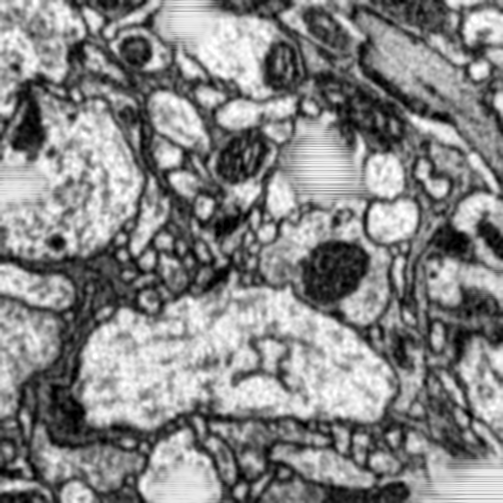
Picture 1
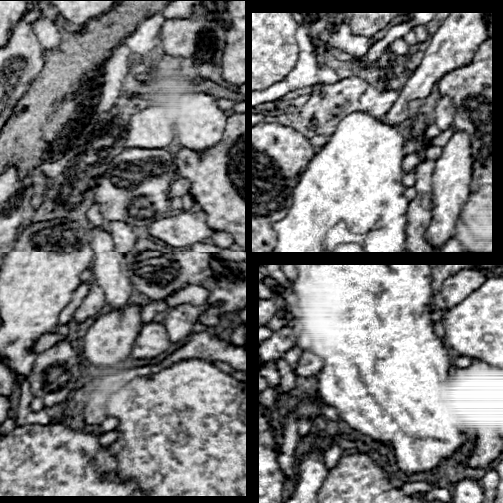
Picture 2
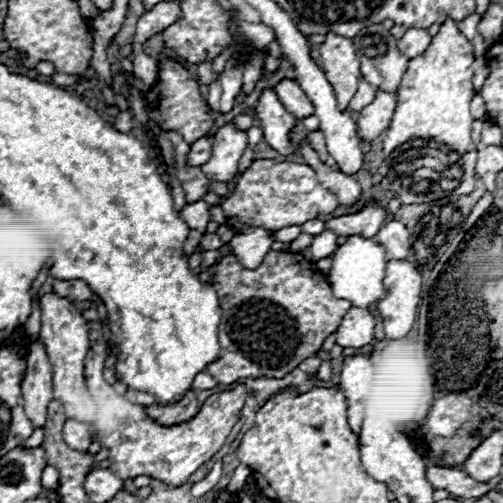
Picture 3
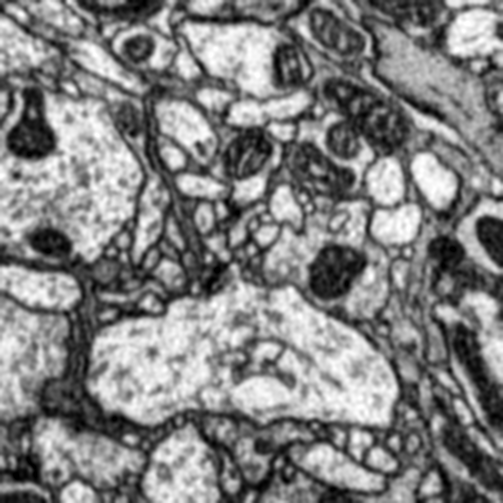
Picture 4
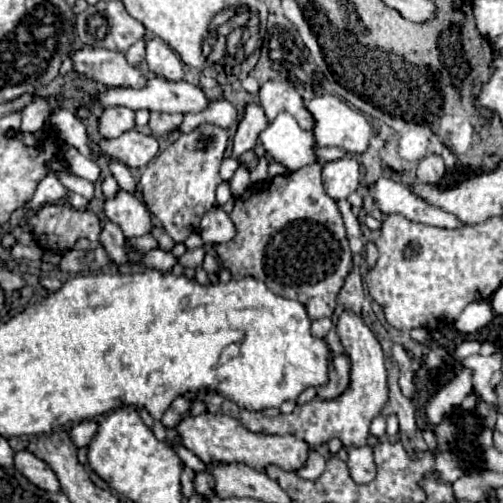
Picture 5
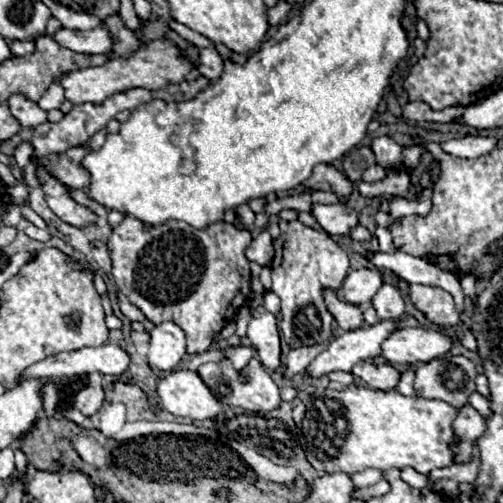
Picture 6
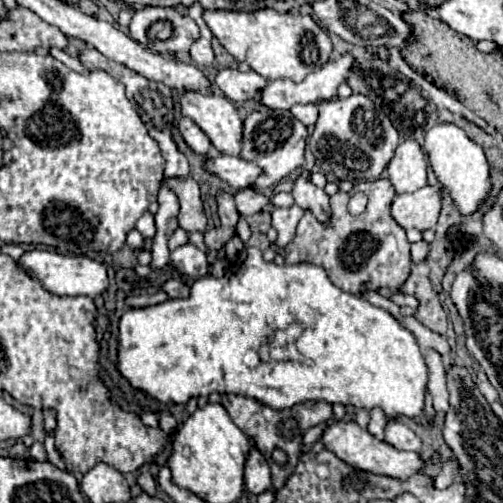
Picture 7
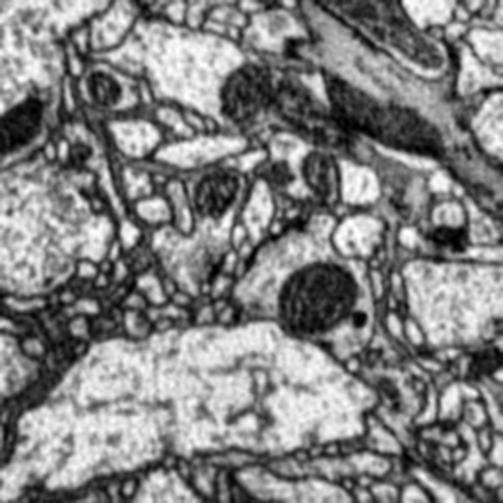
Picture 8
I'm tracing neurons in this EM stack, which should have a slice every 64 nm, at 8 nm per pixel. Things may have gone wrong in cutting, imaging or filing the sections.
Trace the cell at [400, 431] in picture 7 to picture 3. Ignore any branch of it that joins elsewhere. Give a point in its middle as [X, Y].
[101, 485]

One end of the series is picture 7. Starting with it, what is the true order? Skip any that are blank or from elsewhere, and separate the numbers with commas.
7, 4, 1, 2, 8, 6, 5, 3

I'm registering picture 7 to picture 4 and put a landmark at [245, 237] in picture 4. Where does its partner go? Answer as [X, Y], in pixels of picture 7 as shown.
[265, 219]

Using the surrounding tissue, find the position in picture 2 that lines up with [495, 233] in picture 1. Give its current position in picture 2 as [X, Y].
[209, 10]

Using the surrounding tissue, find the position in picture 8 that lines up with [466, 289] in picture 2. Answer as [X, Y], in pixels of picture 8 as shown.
[205, 488]

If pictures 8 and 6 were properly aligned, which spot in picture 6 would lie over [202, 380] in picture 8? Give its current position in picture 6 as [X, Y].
[244, 147]

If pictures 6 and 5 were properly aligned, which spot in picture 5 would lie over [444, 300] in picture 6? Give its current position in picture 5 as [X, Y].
[74, 97]

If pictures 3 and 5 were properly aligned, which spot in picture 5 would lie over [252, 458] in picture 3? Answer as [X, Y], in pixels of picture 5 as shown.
[407, 321]

